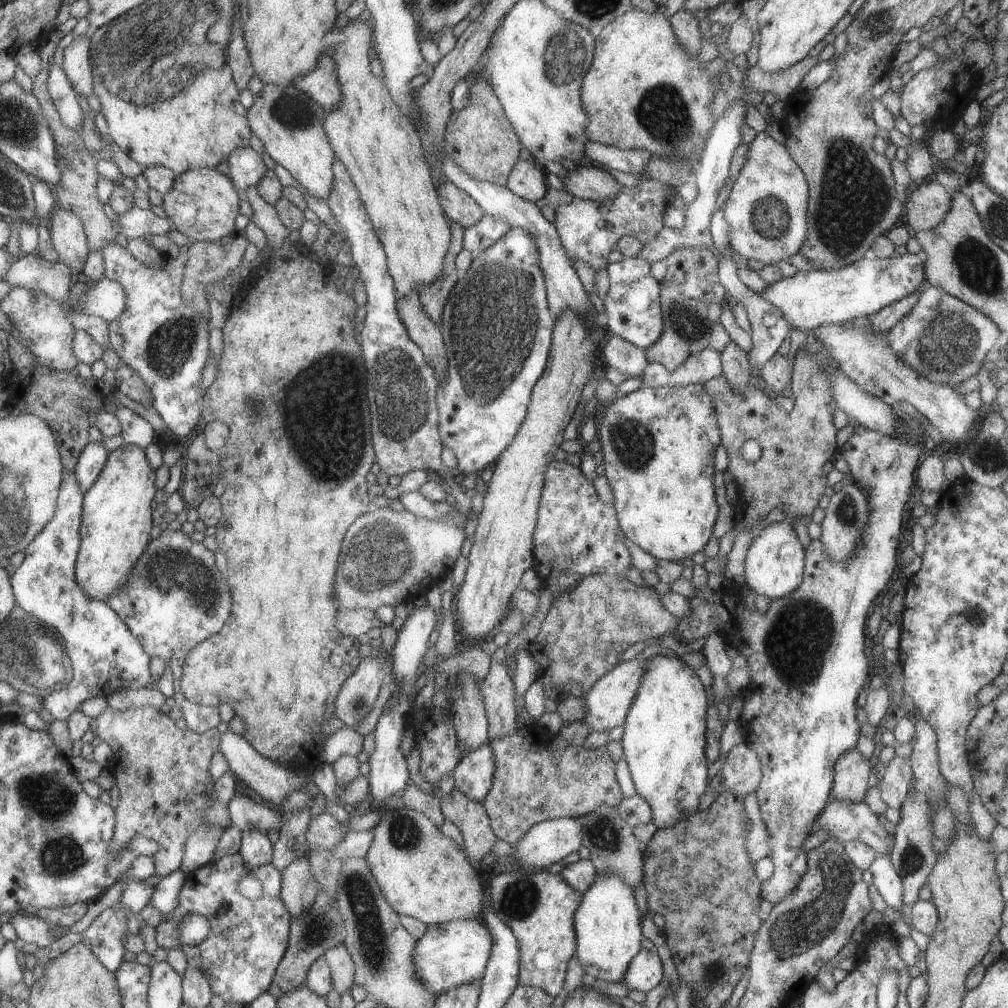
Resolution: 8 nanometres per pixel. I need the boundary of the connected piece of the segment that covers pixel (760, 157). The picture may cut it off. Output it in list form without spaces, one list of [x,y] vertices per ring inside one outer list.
[[[757,133],[747,144],[747,148],[747,158],[721,207],[728,224],[727,238],[729,238],[730,250],[745,260],[757,260],[764,265],[776,264],[779,260],[787,263],[791,256],[799,252],[807,232],[808,194],[805,176],[797,168],[797,164],[793,162],[785,147],[767,133]]]

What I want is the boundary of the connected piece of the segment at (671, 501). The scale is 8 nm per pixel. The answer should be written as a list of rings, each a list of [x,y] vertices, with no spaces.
[[[701,383],[687,386],[645,387],[625,394],[614,402],[597,403],[593,426],[598,432],[604,476],[611,488],[619,530],[647,554],[659,561],[678,562],[701,552],[712,537],[717,518],[713,494],[713,456],[720,445],[717,414]]]

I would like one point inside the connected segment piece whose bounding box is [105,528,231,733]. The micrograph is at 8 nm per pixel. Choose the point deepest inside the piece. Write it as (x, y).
(174, 598)

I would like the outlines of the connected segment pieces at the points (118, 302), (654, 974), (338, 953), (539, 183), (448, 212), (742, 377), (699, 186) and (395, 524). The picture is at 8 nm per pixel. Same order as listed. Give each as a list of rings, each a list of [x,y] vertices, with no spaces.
[[[101,277],[87,292],[81,294],[67,292],[69,310],[79,314],[97,315],[107,321],[115,320],[125,309],[123,288],[115,281]]]
[[[641,949],[629,962],[623,974],[622,983],[629,991],[641,990],[646,993],[655,988],[663,978],[663,970],[657,953]]]
[[[344,943],[337,944],[333,948],[325,950],[322,954],[329,966],[331,984],[338,995],[352,989],[354,964]]]
[[[521,160],[513,165],[505,187],[515,196],[535,203],[545,196],[547,182],[544,169],[533,160]]]
[[[445,180],[436,184],[435,187],[444,216],[449,220],[467,228],[483,218],[484,212],[481,207],[468,193],[457,188],[453,183]]]
[[[728,341],[719,354],[723,378],[727,380],[731,392],[743,392],[749,383],[749,359],[737,344]]]
[[[741,99],[732,100],[731,104],[725,108],[725,112],[719,116],[717,122],[713,123],[712,128],[708,132],[700,158],[698,159],[697,172],[693,178],[697,193],[694,200],[685,206],[683,227],[678,229],[663,226],[655,234],[655,238],[651,242],[642,244],[643,248],[638,250],[635,258],[641,258],[647,264],[652,265],[654,262],[662,261],[663,258],[669,256],[677,248],[708,250],[707,248],[712,244],[709,226],[713,210],[715,210],[715,200],[719,190],[723,188],[727,176],[729,176],[729,162],[731,162],[733,151],[740,144],[739,142],[741,142],[739,128],[743,126],[745,120],[745,106],[746,103]]]
[[[372,507],[371,510],[356,518],[345,531],[341,554],[339,554],[339,564],[337,564],[337,572],[335,572],[335,592],[333,594],[335,594],[335,606],[337,606],[337,610],[344,608],[347,610],[367,609],[374,611],[383,605],[395,607],[400,602],[424,595],[428,588],[431,588],[433,584],[437,585],[439,580],[443,580],[443,576],[450,574],[453,564],[455,564],[455,560],[457,560],[457,556],[461,552],[461,544],[465,540],[463,528],[465,528],[467,521],[459,512],[455,512],[455,514],[447,516],[447,518],[441,518],[441,520],[425,520],[425,518],[411,514],[407,509],[404,509],[402,512],[397,512],[389,507]]]

